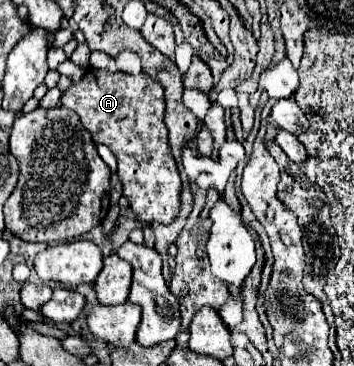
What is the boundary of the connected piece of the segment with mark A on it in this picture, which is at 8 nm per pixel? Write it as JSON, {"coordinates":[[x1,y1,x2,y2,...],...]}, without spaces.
{"coordinates":[[87,67,85,75,63,91,61,103,81,117,83,127,91,133,95,143,103,143,115,153,123,195,137,221,143,225,169,225,181,209,181,179,169,147,169,131,163,123,165,97,161,83,145,73,109,73,105,69]]}

